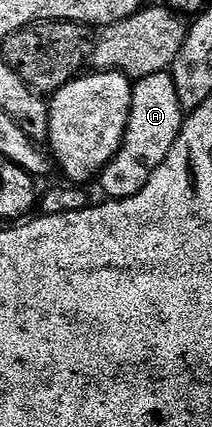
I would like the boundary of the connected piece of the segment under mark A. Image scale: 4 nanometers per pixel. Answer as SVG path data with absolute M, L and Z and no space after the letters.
M170 71L134 81L131 90L131 113L123 135L123 144L101 173L104 197L124 200L140 192L145 182L153 178L153 170L157 170L157 166L165 162L169 150L173 150L184 119L185 113L177 98L175 78Z

